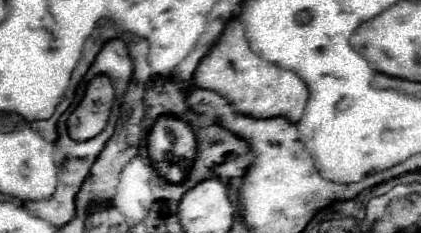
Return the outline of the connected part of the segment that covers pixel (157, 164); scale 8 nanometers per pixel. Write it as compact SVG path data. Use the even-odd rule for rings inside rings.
M159 117L149 133L149 159L157 173L173 185L185 181L195 159L195 135L177 117Z

